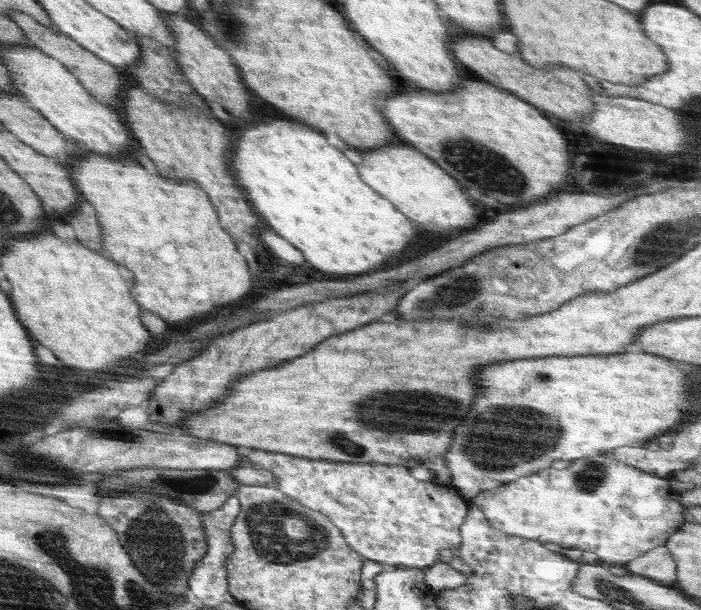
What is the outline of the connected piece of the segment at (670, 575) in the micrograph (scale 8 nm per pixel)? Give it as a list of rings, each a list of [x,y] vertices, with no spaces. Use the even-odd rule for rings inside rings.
[[[665,545],[648,550],[643,555],[625,563],[624,566],[634,574],[648,576],[648,578],[658,580],[662,584],[676,582],[678,576],[677,564]]]

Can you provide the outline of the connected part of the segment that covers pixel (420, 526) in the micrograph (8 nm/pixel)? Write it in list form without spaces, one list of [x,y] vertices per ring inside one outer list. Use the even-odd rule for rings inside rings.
[[[239,448],[244,464],[260,466],[276,475],[270,485],[292,499],[302,502],[328,517],[344,535],[348,545],[365,559],[385,565],[406,566],[406,568],[425,569],[438,563],[440,550],[456,548],[461,543],[460,526],[468,516],[468,503],[462,496],[450,492],[442,485],[432,484],[432,480],[422,482],[408,474],[409,467],[386,464],[344,464],[330,460],[310,460],[291,454],[270,452],[260,449]]]

